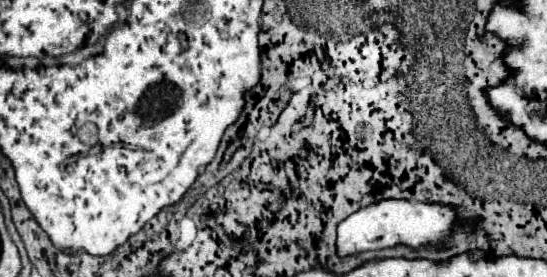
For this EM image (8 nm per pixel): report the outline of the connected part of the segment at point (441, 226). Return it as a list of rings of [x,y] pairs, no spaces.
[[[381,200],[377,204],[357,210],[337,226],[337,254],[347,256],[395,244],[407,244],[413,248],[419,248],[425,242],[437,244],[437,240],[451,234],[455,220],[457,212],[449,206],[409,202],[409,200]]]

